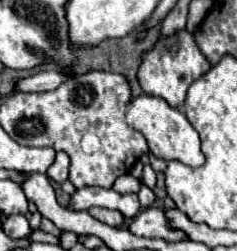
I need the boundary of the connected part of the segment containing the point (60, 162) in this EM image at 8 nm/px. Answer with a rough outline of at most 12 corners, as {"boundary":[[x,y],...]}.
{"boundary":[[64,151],[56,153],[54,163],[46,175],[52,181],[62,183],[68,179],[70,167]]}

